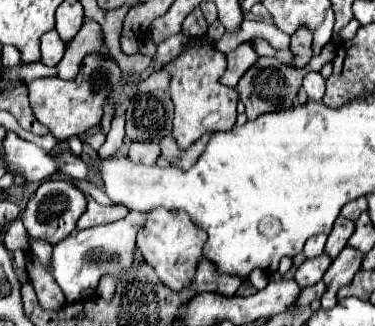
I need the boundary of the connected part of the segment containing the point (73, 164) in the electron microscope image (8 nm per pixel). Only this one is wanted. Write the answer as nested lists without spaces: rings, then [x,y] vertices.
[[[68,159],[68,167],[64,167],[64,175],[84,181],[84,179],[88,179],[88,167],[80,159]]]

